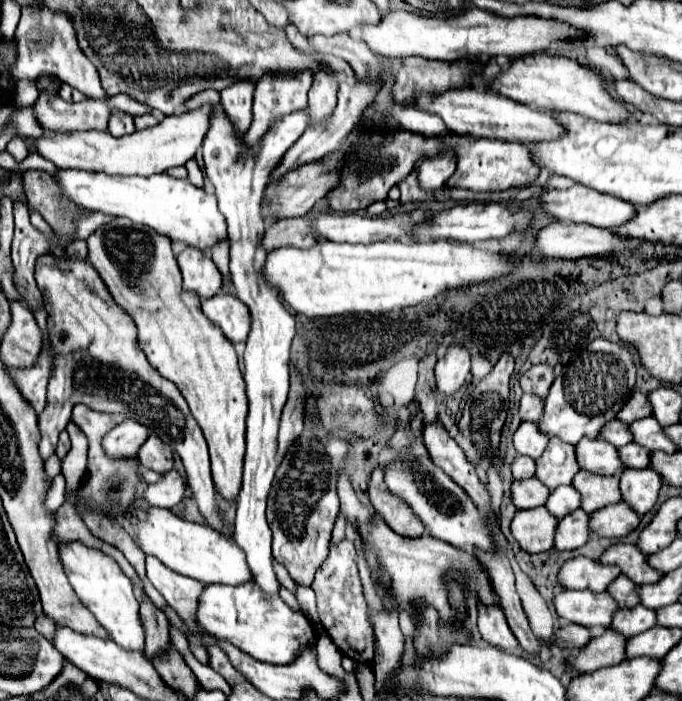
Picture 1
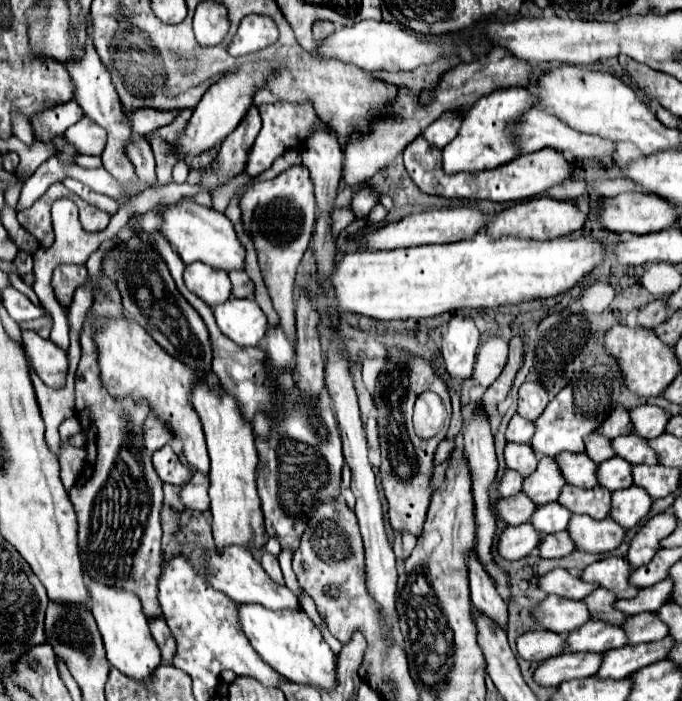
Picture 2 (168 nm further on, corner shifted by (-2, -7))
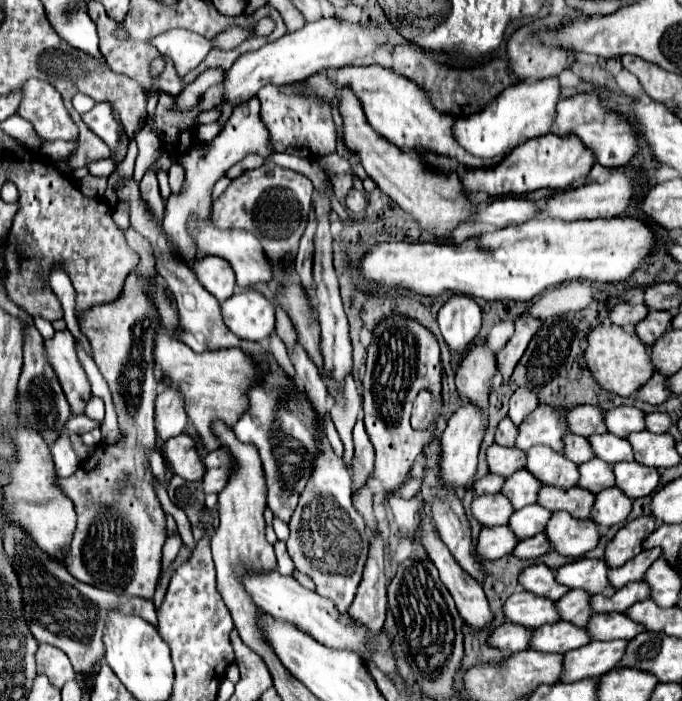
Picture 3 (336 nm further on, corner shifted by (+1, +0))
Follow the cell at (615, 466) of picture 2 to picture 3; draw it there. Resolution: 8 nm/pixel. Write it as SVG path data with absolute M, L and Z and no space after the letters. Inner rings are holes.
M594 458L594 460L580 466L580 482L578 482L578 486L598 494L604 488L612 488L614 484L616 484L616 476L614 476L612 464L604 462L600 458Z

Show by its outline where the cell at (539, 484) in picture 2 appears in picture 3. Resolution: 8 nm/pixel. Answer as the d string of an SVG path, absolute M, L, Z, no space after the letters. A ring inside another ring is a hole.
M518 470L514 476L506 478L506 486L502 488L502 494L510 496L510 502L518 510L538 502L540 488L542 488L542 482L534 474L530 474L528 470Z

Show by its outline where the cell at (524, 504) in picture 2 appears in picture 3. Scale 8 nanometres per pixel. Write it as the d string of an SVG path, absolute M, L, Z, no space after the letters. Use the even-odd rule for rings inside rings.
M492 494L474 498L472 512L482 526L500 526L508 524L510 516L514 514L514 506L504 494Z

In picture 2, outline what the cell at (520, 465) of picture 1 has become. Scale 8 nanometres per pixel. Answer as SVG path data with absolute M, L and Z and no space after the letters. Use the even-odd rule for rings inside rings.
M505 471L503 479L497 485L499 497L509 497L509 495L517 495L523 487L523 479L521 475L517 475L517 471Z

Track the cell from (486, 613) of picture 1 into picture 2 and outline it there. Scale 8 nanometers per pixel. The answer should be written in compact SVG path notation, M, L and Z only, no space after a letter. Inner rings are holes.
M473 549L473 555L469 555L469 589L471 589L473 607L485 613L487 617L491 617L501 627L505 627L507 625L507 603L501 599L485 567L481 567L481 561L477 559L475 549Z

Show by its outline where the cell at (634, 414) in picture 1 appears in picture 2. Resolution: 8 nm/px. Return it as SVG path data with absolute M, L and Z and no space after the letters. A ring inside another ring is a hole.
M613 409L609 413L609 419L605 419L605 423L601 423L601 427L597 427L595 433L601 433L609 439L615 439L619 435L627 435L631 431L631 421L629 421L629 411L627 409Z

